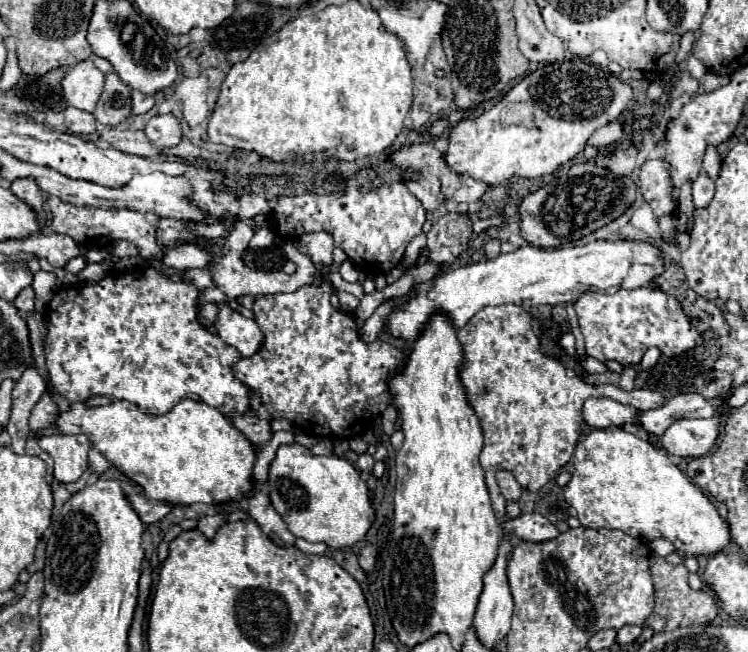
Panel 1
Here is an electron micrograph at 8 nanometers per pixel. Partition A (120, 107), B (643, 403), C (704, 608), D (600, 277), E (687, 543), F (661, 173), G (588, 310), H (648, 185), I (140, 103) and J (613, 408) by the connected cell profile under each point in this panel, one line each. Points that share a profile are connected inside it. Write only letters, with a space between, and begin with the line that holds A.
A
B
C
D
E
F H
G
I
J

